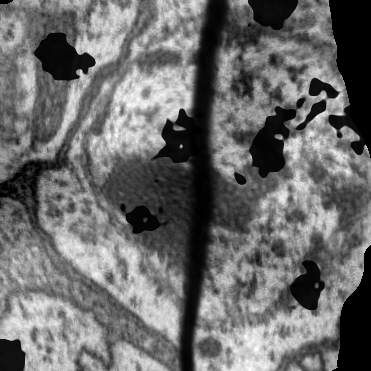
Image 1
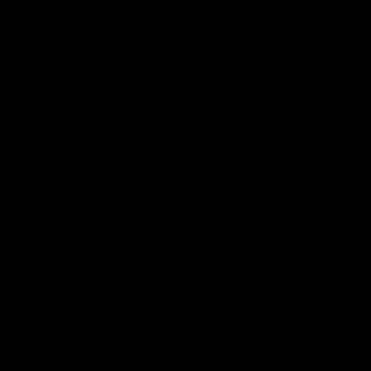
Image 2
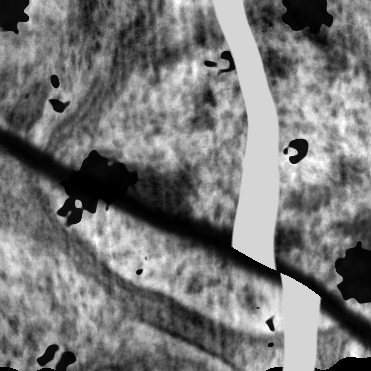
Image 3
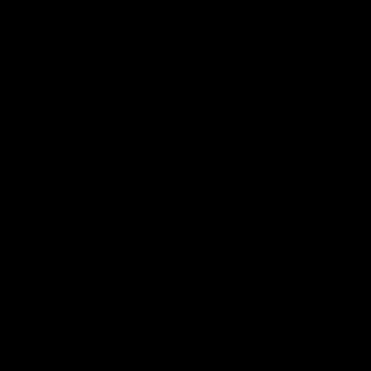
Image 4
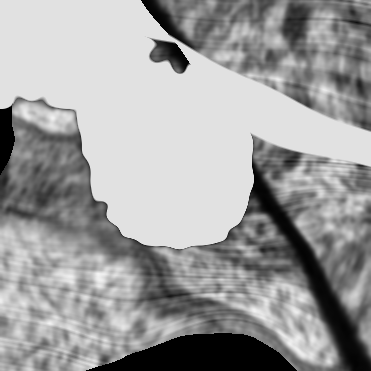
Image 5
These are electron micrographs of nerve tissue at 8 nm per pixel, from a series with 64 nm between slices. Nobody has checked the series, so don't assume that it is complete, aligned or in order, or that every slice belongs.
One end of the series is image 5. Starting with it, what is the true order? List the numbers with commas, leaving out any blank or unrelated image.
5, 3, 1

